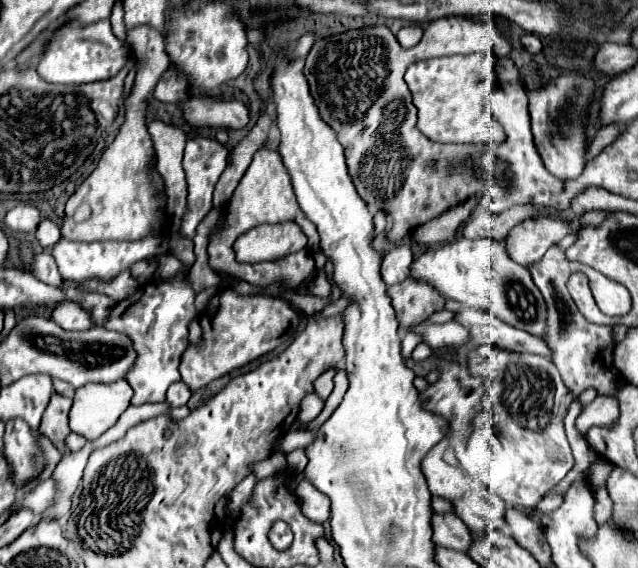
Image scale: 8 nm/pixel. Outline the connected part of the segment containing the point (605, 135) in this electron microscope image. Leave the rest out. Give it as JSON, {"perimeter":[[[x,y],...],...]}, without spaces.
{"perimeter":[[[605,125],[605,129],[599,129],[589,151],[587,151],[587,161],[591,161],[595,157],[595,153],[599,153],[605,145],[609,145],[617,135],[619,135],[621,129],[613,129],[613,125]]]}

